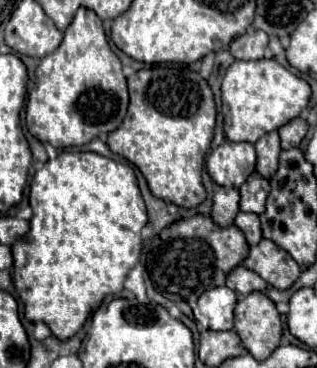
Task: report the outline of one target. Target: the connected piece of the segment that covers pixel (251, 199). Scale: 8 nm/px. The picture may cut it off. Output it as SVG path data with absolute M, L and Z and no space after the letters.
M262 179L262 187L252 193L250 191L250 183L246 181L242 187L240 187L240 209L242 211L252 211L252 213L262 213L264 211L264 203L266 203L266 197L268 197L268 183L266 179Z

